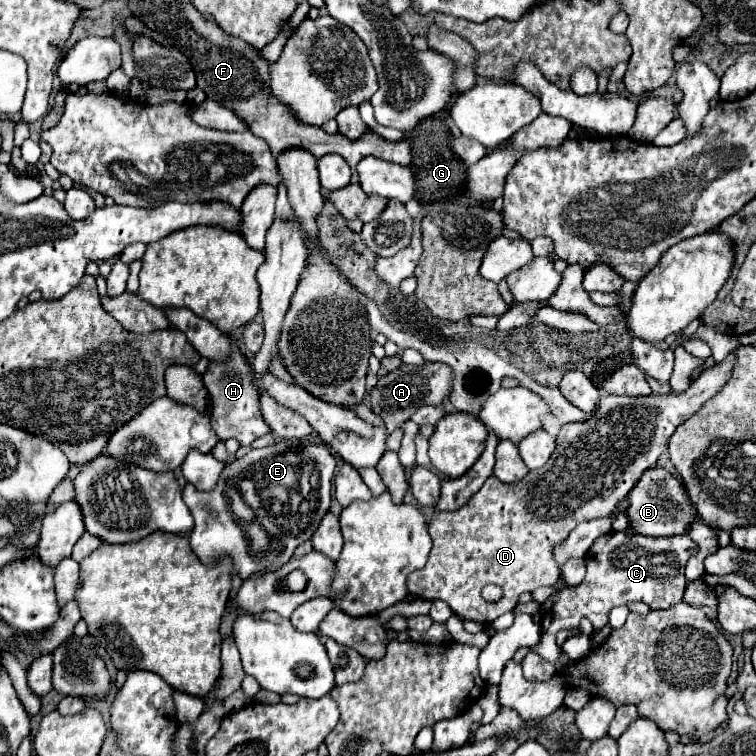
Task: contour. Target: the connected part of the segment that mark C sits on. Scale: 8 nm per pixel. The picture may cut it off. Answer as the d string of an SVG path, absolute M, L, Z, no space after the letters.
M610 532L600 536L586 554L586 578L578 586L552 594L544 602L544 608L540 606L542 640L530 648L531 652L554 664L560 656L560 647L556 643L558 630L572 628L576 635L581 634L576 628L582 618L588 618L594 624L594 630L600 630L608 624L608 612L614 606L630 602L644 602L652 610L668 610L670 606L676 606L680 598L672 598L672 590L684 590L684 566L696 552L696 544L688 536L650 538L634 532Z

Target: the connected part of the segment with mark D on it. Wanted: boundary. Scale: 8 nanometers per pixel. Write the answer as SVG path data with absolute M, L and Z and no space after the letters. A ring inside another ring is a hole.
M730 354L726 360L706 370L700 378L692 380L688 390L670 394L650 394L650 396L618 396L606 394L600 398L598 408L592 418L576 424L564 424L556 436L556 450L550 460L538 468L530 470L520 482L504 484L496 476L490 476L484 486L458 510L434 512L428 524L432 536L432 552L424 568L408 576L408 592L424 600L444 600L456 616L462 620L474 620L480 624L490 624L498 616L512 612L518 604L518 596L524 592L534 592L540 586L550 586L558 578L556 562L552 560L552 548L568 538L568 534L582 522L606 518L612 508L624 500L626 492L632 490L636 480L642 476L644 468L656 466L660 454L666 450L674 430L688 420L700 406L710 400L728 380L728 372L734 364ZM486 584L496 584L502 588L502 598L498 602L486 602L482 598L482 588Z

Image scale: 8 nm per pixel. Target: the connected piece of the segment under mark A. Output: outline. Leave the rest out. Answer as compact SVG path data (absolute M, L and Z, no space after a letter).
M424 362L422 366L412 366L412 364L402 364L398 370L386 374L376 382L372 388L370 396L370 406L372 410L382 416L388 432L396 430L396 426L404 424L412 412L420 406L442 406L450 392L452 392L452 368L442 362Z

